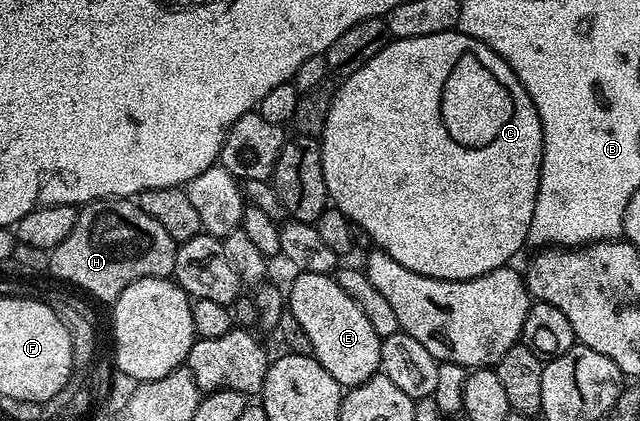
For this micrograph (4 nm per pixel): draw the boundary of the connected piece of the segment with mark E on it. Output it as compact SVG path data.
M302 272L297 276L290 290L288 286L288 312L304 328L310 341L310 354L326 369L328 376L343 388L349 388L379 373L382 337L372 328L368 316L360 312L360 304L329 274Z

